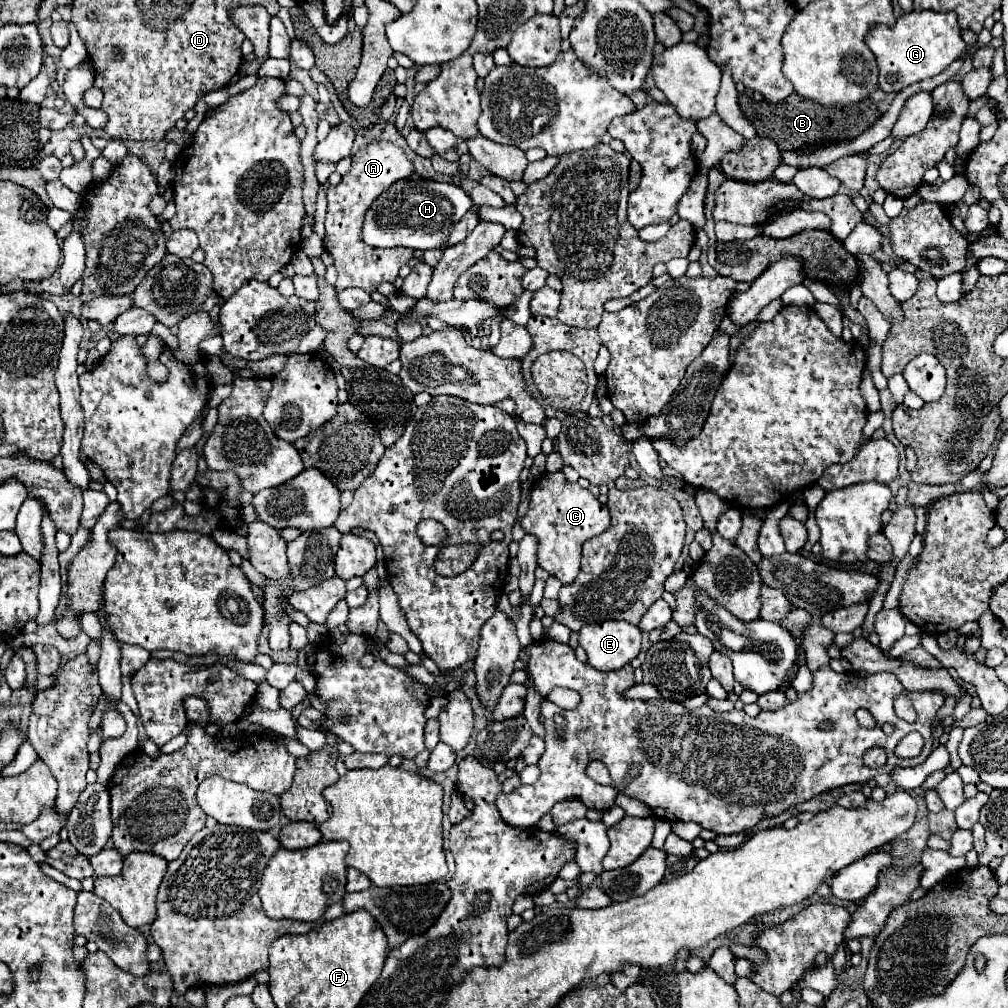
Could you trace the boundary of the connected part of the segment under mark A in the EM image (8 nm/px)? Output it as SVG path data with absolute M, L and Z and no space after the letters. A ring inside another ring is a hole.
M371 142L353 154L351 170L341 178L339 186L327 192L327 216L325 216L325 250L333 256L333 266L337 268L335 288L361 288L365 292L375 292L381 282L395 282L399 268L413 258L411 248L375 248L363 242L361 228L367 210L373 200L381 196L397 180L407 180L413 174L413 162L407 154L393 142Z

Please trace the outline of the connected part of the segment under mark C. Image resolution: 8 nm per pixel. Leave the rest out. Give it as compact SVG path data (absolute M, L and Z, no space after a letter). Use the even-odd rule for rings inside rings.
M553 472L545 474L537 480L531 492L531 502L525 518L521 520L525 532L535 534L539 540L539 550L537 550L537 562L543 570L547 570L551 576L559 578L563 584L573 584L577 574L579 574L579 560L581 560L581 546L585 540L599 536L601 532L607 530L609 526L609 510L605 504L601 504L589 490L583 490L579 484L569 484L563 476L563 472Z

